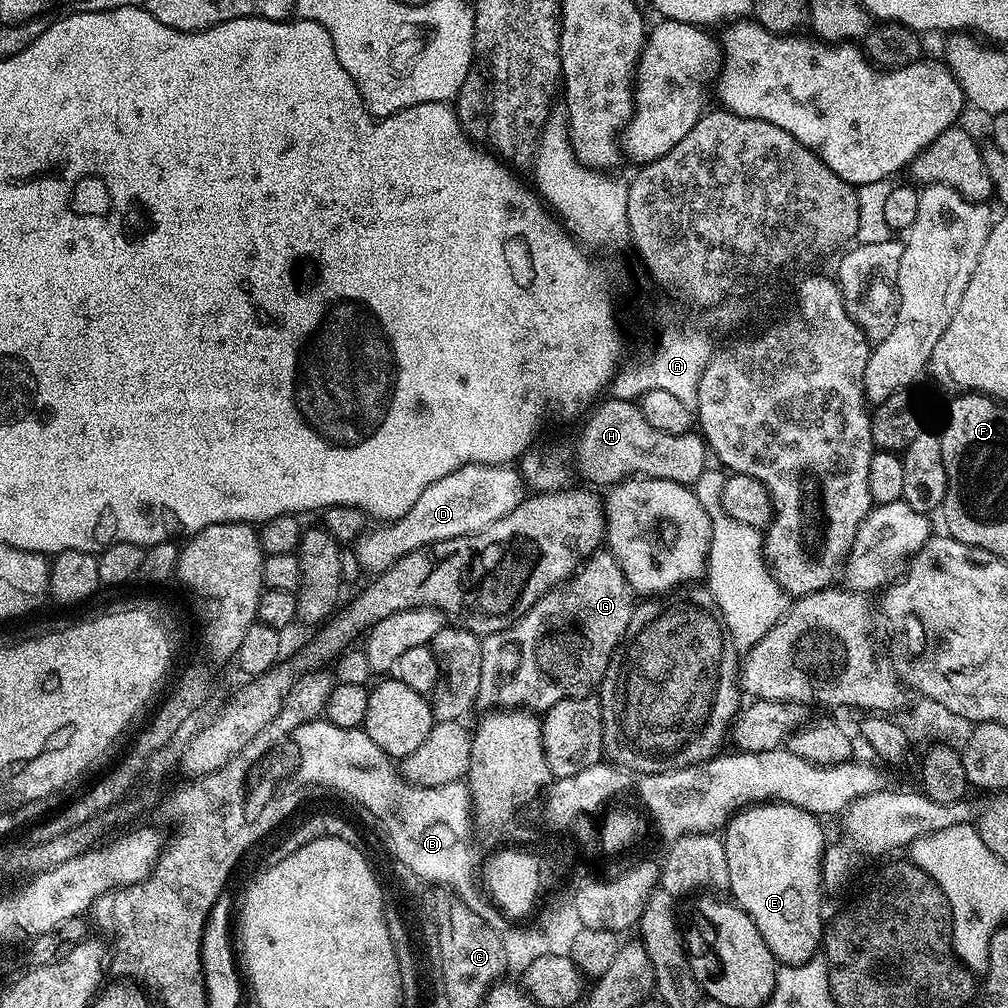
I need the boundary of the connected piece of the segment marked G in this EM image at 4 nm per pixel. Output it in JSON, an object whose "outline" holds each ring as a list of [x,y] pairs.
{"outline":[[[597,551],[591,558],[585,560],[579,571],[569,576],[563,584],[557,584],[555,588],[550,589],[542,598],[538,598],[538,602],[534,602],[534,606],[530,606],[530,610],[516,625],[481,639],[482,674],[478,678],[478,690],[476,691],[476,699],[474,701],[475,707],[477,709],[479,707],[484,708],[483,710],[527,710],[533,714],[543,714],[548,711],[550,706],[554,706],[563,700],[569,700],[571,696],[589,695],[603,680],[608,664],[612,660],[612,655],[616,652],[616,648],[626,634],[626,626],[630,626],[633,607],[634,593],[632,587],[628,585],[626,578],[622,574],[620,563],[618,563],[611,551]]]}

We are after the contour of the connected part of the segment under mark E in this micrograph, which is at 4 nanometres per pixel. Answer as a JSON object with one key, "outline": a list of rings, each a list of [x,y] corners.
{"outline":[[[765,802],[739,809],[736,815],[728,821],[722,832],[724,849],[726,850],[726,870],[728,871],[727,891],[729,893],[732,892],[731,899],[735,904],[743,912],[750,914],[754,926],[758,926],[758,934],[762,934],[766,946],[770,946],[770,950],[776,955],[777,961],[781,965],[806,962],[817,955],[822,948],[822,933],[826,924],[823,919],[820,921],[820,884],[822,885],[822,861],[826,851],[826,845],[824,845],[824,832],[820,829],[820,824],[821,821],[813,816],[811,812],[802,810],[798,806],[781,804],[779,802]]]}

